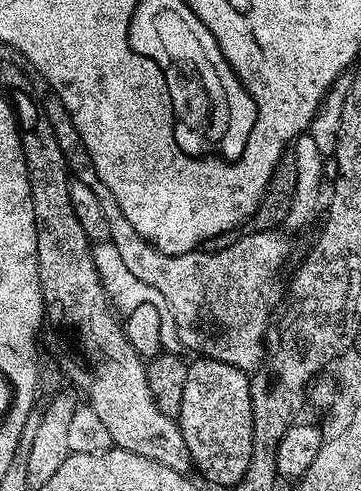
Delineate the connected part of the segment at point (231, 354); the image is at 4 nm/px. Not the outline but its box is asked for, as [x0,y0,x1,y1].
[43,96,288,372]

